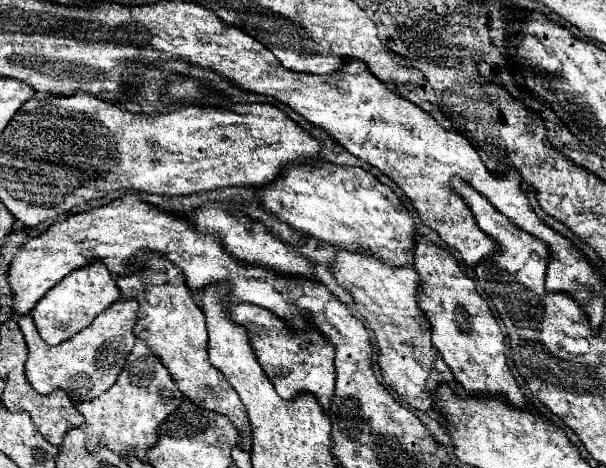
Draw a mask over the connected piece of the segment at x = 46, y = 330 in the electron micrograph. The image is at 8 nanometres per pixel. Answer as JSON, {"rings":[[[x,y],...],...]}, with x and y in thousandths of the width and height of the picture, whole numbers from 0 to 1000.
{"rings":[[[158,558],[152,566],[142,566],[139,575],[119,579],[92,613],[86,613],[79,630],[50,665],[50,677],[56,682],[66,720],[79,737],[99,737],[102,729],[122,720],[122,712],[142,703],[172,660],[178,660],[195,639],[198,618],[191,613],[185,583],[178,583],[178,571],[172,562]]]}

